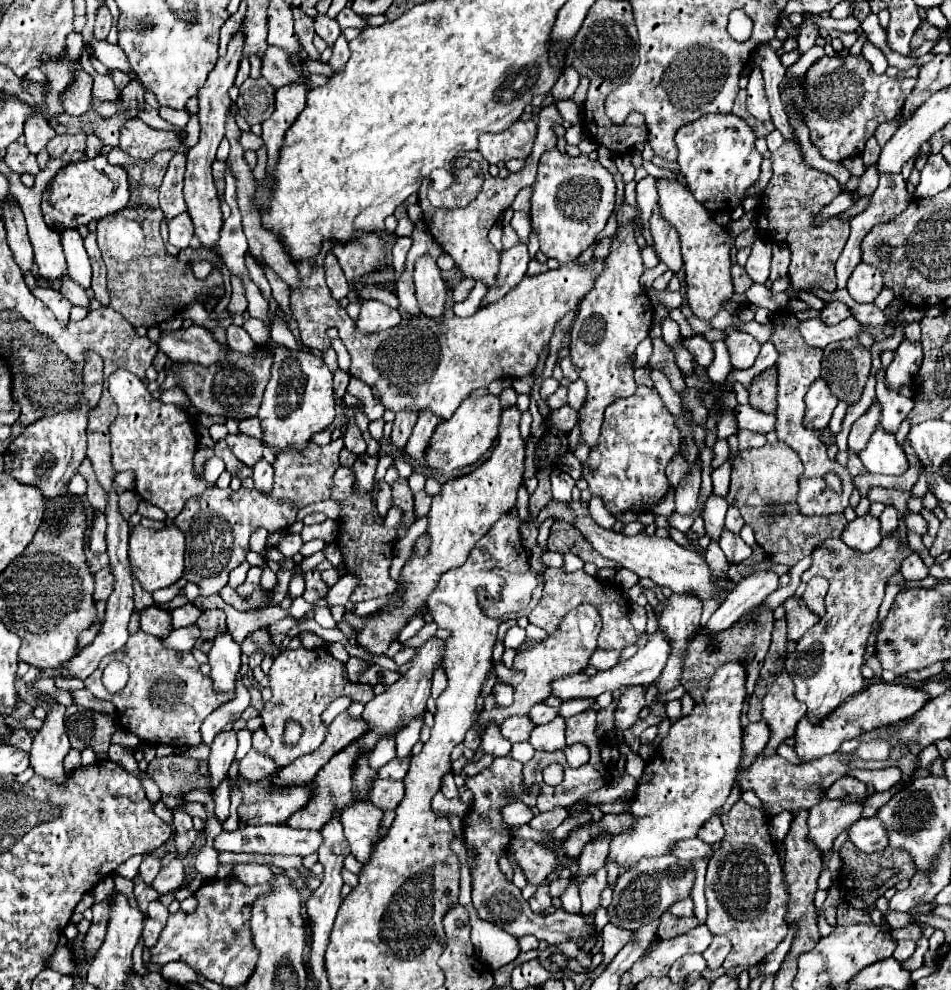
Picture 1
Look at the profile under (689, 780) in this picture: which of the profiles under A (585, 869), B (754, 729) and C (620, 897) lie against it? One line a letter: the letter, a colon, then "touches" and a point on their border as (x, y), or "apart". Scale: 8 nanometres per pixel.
A: touches (608, 850)
B: touches (742, 746)
C: touches (643, 858)

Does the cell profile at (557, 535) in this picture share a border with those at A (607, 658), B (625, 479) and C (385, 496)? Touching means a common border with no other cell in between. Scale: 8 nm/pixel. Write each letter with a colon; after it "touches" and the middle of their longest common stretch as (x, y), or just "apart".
A: apart
B: apart
C: apart

